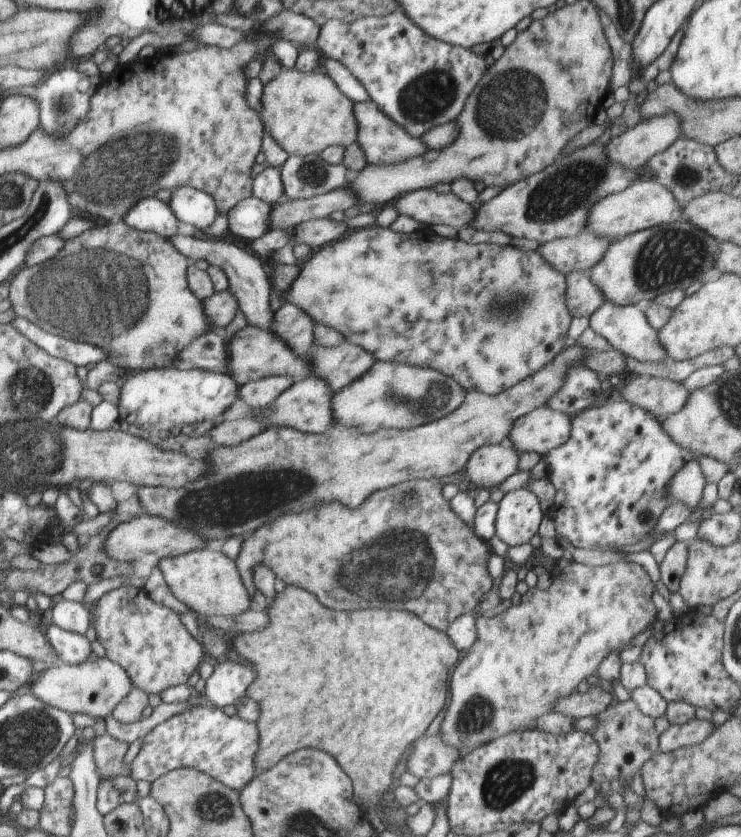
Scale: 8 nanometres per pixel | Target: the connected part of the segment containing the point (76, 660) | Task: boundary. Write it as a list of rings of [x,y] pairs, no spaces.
[[[56,624],[41,629],[41,632],[46,642],[54,648],[57,660],[61,663],[82,665],[92,654],[91,643],[85,635],[62,630]]]

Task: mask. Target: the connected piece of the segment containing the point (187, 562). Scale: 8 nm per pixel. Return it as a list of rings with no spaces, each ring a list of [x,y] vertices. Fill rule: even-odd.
[[[204,548],[162,558],[158,568],[162,571],[172,594],[195,615],[202,614],[201,621],[208,616],[240,616],[255,607],[246,586],[242,583],[235,560],[230,559],[221,550]]]

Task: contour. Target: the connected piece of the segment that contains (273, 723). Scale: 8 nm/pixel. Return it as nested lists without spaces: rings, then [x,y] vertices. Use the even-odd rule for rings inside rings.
[[[287,585],[283,592],[276,592],[274,599],[269,602],[267,607],[268,618],[270,624],[264,630],[256,630],[256,632],[240,633],[232,641],[232,651],[236,652],[239,657],[250,662],[256,670],[256,680],[247,688],[247,695],[245,698],[254,700],[260,708],[260,718],[257,724],[258,749],[256,756],[254,756],[254,766],[258,770],[268,770],[274,764],[278,764],[284,756],[300,750],[300,748],[320,748],[326,750],[330,754],[334,754],[334,760],[344,768],[344,772],[350,776],[350,780],[354,782],[354,801],[356,805],[363,809],[364,817],[368,820],[378,820],[378,816],[374,816],[374,806],[378,804],[378,800],[384,792],[387,792],[392,784],[392,777],[397,773],[396,768],[400,762],[400,758],[406,750],[409,749],[412,742],[416,742],[420,736],[423,736],[432,721],[446,702],[446,694],[448,694],[448,676],[450,670],[456,666],[458,658],[463,653],[460,652],[453,644],[447,633],[436,630],[434,627],[422,622],[420,617],[414,616],[412,612],[398,612],[398,610],[384,610],[384,608],[372,608],[372,610],[362,610],[362,612],[336,612],[336,610],[328,610],[324,608],[316,596],[308,590],[298,588],[298,586]]]

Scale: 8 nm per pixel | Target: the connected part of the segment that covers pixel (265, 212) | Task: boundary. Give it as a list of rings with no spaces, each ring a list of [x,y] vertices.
[[[254,196],[241,200],[228,212],[228,232],[244,240],[256,240],[270,231],[270,211],[274,205]]]

